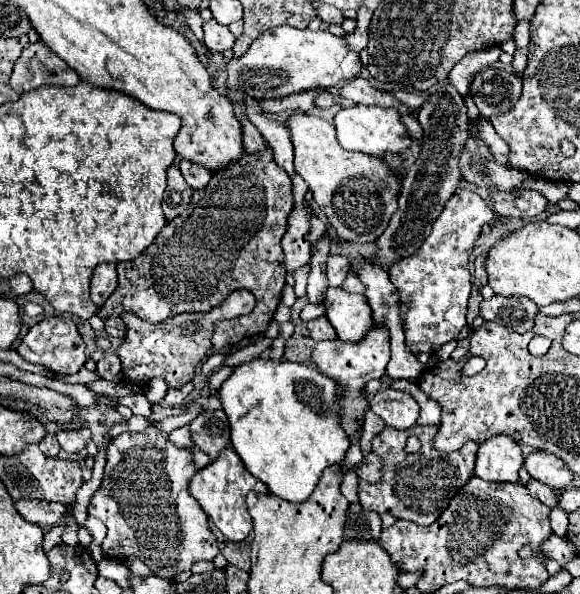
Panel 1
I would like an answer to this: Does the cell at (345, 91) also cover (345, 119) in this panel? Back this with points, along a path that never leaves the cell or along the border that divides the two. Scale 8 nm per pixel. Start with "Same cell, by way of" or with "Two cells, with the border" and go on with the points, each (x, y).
Two cells, with the border (355, 105), (378, 105), (386, 108), (394, 107), (401, 114)

